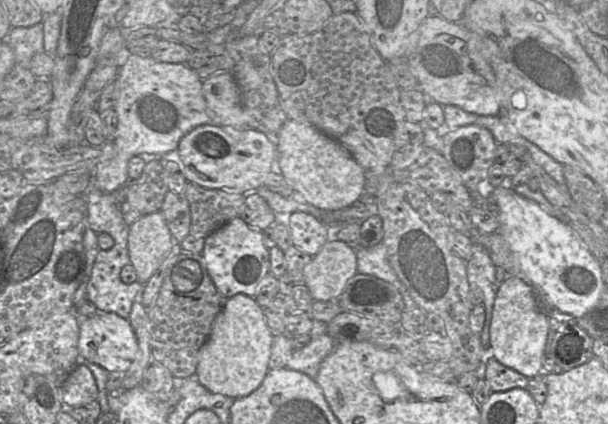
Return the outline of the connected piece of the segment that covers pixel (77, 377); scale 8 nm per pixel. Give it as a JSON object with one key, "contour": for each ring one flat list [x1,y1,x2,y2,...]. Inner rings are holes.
{"contour":[[82,360,69,374,61,389,65,407,97,401,98,390,94,376]]}

